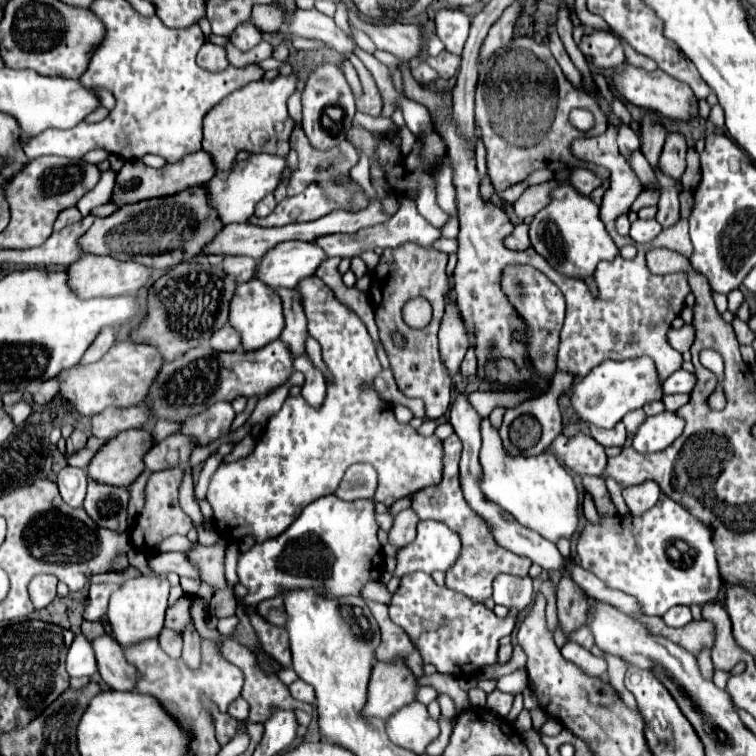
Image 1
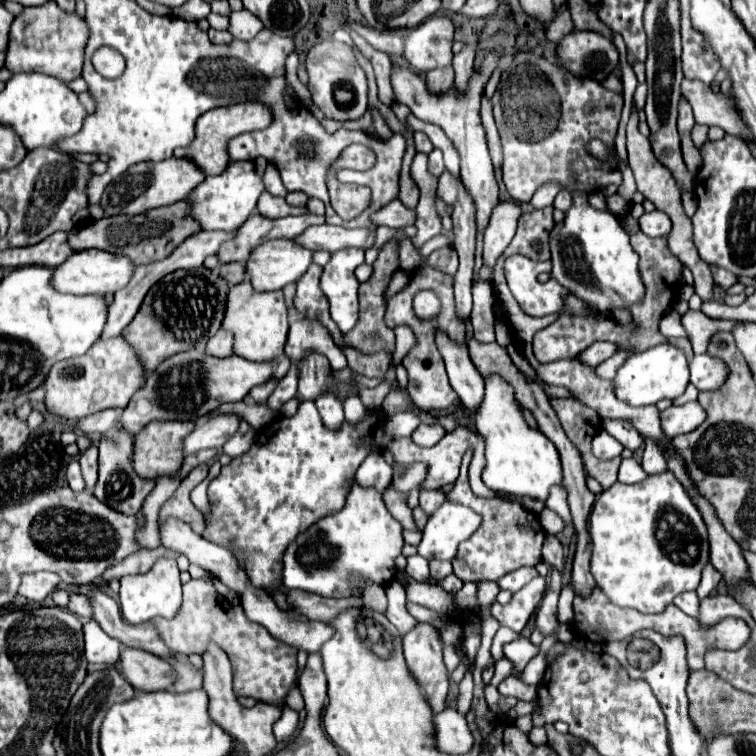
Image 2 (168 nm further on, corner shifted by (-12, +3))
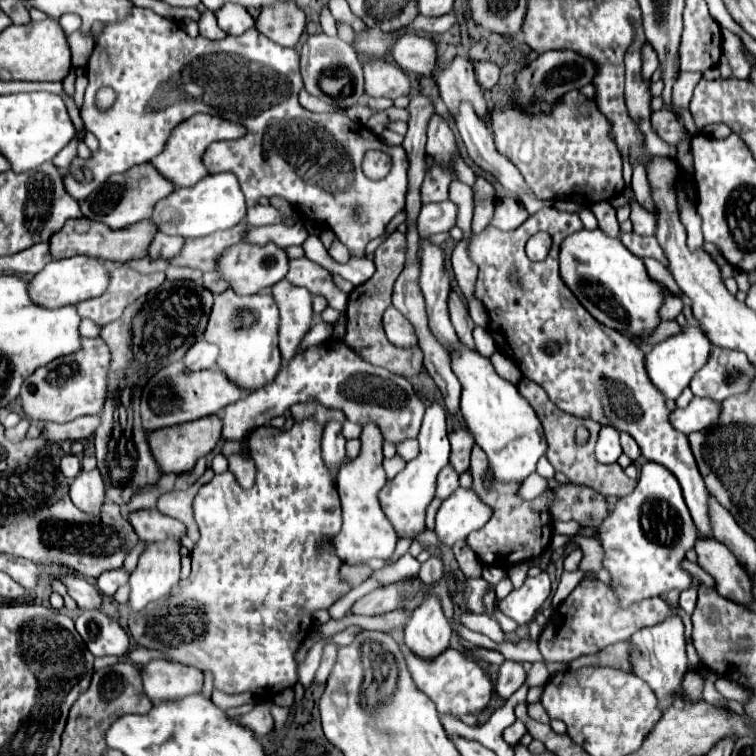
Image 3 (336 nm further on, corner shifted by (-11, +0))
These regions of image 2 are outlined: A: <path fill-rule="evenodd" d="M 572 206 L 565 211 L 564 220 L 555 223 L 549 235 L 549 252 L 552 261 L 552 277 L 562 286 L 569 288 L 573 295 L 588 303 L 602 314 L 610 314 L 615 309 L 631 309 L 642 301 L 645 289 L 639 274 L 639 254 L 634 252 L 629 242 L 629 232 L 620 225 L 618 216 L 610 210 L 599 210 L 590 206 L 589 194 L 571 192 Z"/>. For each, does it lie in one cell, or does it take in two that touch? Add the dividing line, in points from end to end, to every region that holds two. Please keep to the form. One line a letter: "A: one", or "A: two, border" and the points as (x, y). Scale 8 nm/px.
A: one

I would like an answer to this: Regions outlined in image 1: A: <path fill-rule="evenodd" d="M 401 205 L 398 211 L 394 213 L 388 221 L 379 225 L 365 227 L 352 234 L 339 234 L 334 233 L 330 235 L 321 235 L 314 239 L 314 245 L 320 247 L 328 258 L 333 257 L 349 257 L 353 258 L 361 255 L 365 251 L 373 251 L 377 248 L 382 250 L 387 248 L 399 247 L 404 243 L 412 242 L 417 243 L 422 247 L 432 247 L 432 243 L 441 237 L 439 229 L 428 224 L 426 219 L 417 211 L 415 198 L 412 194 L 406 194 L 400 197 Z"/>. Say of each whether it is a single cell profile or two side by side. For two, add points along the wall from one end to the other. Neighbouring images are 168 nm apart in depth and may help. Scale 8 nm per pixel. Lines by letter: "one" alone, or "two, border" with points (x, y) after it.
A: one

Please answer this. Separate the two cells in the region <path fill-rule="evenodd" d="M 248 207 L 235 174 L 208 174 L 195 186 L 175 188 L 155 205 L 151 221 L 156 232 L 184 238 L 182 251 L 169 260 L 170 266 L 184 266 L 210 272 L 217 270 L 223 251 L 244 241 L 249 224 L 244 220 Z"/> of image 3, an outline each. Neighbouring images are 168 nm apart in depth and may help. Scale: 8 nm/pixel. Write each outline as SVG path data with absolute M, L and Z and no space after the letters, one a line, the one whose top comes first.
M221 172L208 174L195 186L175 188L166 198L155 205L151 221L156 232L181 238L199 238L212 235L215 231L232 229L244 220L248 207L235 174Z
M242 220L232 229L215 231L206 237L184 238L182 251L169 260L169 265L189 267L201 272L216 271L223 251L244 241L248 229L249 224Z

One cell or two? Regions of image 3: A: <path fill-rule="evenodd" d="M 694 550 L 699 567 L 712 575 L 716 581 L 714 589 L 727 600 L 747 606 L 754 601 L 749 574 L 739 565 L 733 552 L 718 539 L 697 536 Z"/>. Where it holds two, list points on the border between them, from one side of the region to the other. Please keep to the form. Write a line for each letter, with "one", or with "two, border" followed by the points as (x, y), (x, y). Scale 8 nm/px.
A: one

